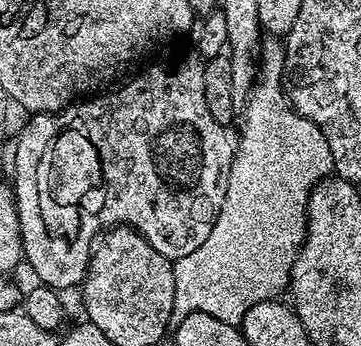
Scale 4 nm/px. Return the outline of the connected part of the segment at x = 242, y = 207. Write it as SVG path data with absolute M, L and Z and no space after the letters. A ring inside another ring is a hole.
M278 40L267 41L260 51L258 80L244 106L246 119L242 122L242 135L236 138L234 163L216 224L212 224L208 240L204 240L196 252L173 263L175 319L192 316L192 312L204 312L216 320L238 324L252 304L277 299L281 295L278 293L281 290L283 293L290 285L290 269L302 241L306 239L306 205L315 186L323 178L331 177L334 161L328 140L324 140L324 132L320 132L312 120L297 114L290 105L284 89L285 69L283 43Z

